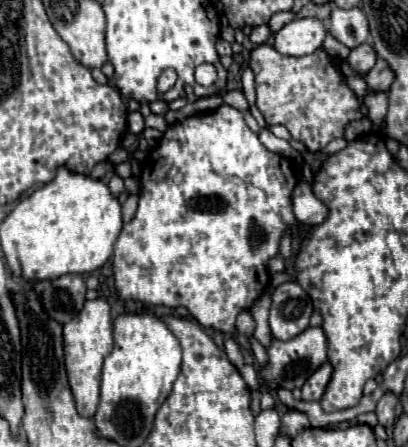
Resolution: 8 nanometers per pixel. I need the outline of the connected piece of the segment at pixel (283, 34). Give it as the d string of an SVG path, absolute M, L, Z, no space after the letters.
M294 18L274 34L274 46L288 56L306 56L322 46L326 28L318 18Z

